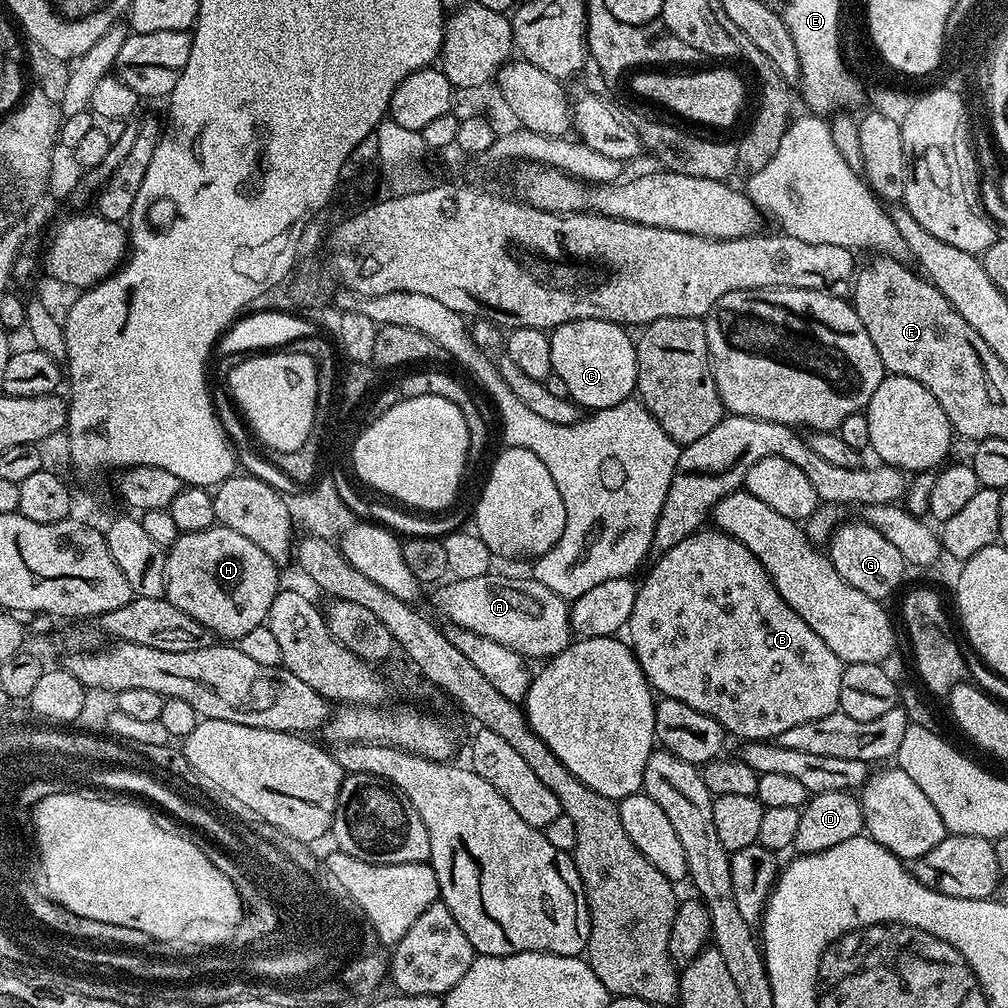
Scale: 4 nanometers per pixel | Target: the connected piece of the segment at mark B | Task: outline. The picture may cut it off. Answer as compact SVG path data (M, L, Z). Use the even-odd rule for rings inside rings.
M701 530L682 538L678 546L667 549L661 555L664 557L649 570L648 577L642 582L639 581L634 610L628 619L626 633L628 632L630 647L636 653L636 660L649 685L661 697L686 702L686 706L694 706L694 710L714 717L725 733L732 735L733 732L734 735L741 736L741 741L744 742L771 741L778 734L782 734L782 730L790 730L802 722L814 722L814 718L826 718L826 714L837 712L840 707L842 674L846 667L844 661L840 660L838 654L834 654L834 650L830 650L830 646L826 646L826 642L822 642L822 638L818 638L818 634L814 634L814 630L810 630L810 626L806 626L806 622L802 622L802 618L798 618L798 614L780 597L762 562L758 562L758 558L745 544L724 531L711 531Z

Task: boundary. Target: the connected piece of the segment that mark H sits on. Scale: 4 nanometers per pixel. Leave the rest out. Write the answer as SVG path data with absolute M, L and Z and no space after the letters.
M213 526L201 532L182 532L166 552L164 562L166 599L174 606L178 606L182 614L188 614L194 622L208 629L213 637L224 642L238 642L242 634L250 634L250 630L261 627L267 621L268 608L281 587L280 576L275 570L277 571L268 557L261 554L249 540L242 538L242 534L234 530Z

